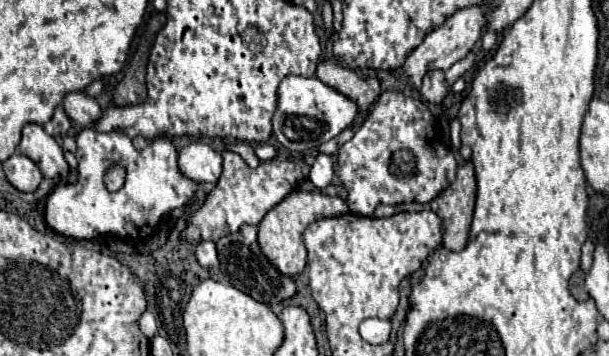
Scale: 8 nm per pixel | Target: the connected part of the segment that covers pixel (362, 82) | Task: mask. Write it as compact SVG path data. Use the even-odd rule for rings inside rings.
M319 61L317 77L325 85L353 97L363 111L367 111L379 97L379 81L375 77L363 77L337 61Z

